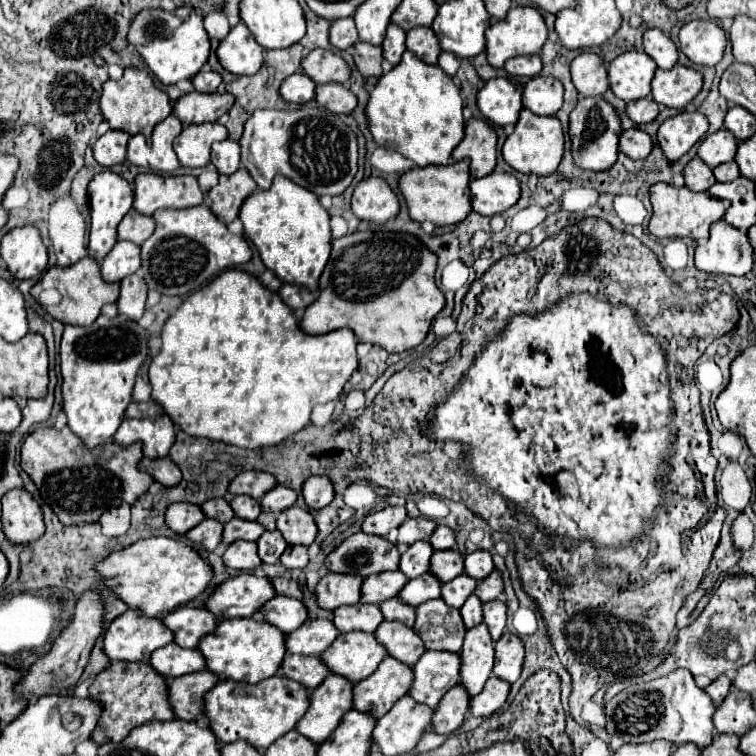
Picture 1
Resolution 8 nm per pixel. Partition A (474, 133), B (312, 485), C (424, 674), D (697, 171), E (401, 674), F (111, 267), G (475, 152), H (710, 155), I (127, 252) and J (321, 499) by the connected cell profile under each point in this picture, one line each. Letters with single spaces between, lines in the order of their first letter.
A G
B J
C
D
E
F I
H

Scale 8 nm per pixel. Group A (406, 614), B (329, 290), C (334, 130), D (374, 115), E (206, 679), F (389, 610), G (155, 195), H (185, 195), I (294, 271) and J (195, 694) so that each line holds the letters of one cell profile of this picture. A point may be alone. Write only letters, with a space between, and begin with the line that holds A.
A F
B
C
D
E J
G H
I

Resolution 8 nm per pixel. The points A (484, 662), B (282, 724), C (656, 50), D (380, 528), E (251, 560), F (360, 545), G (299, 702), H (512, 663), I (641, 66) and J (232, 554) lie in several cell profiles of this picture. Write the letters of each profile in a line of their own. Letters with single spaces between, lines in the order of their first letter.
A
B G
C
D
E J
F
H
I

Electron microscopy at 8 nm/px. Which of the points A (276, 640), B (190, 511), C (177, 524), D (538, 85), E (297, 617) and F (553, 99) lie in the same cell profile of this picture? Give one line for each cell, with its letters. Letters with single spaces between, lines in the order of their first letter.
A
B C
D F
E

